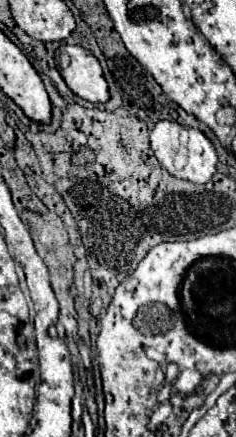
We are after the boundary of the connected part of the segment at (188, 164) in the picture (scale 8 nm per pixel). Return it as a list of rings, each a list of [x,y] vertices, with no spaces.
[[[161,120],[151,130],[151,148],[157,156],[157,160],[161,162],[161,166],[175,178],[183,178],[183,180],[189,180],[195,184],[207,184],[217,170],[217,162],[219,162],[217,152],[213,148],[211,140],[201,130],[185,128],[177,122]]]

